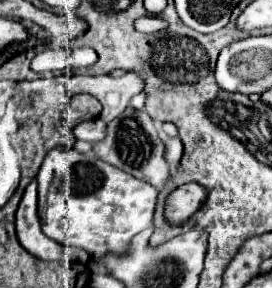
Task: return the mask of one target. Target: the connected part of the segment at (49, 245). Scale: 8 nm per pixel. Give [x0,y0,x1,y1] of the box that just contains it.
[16,182,74,262]

